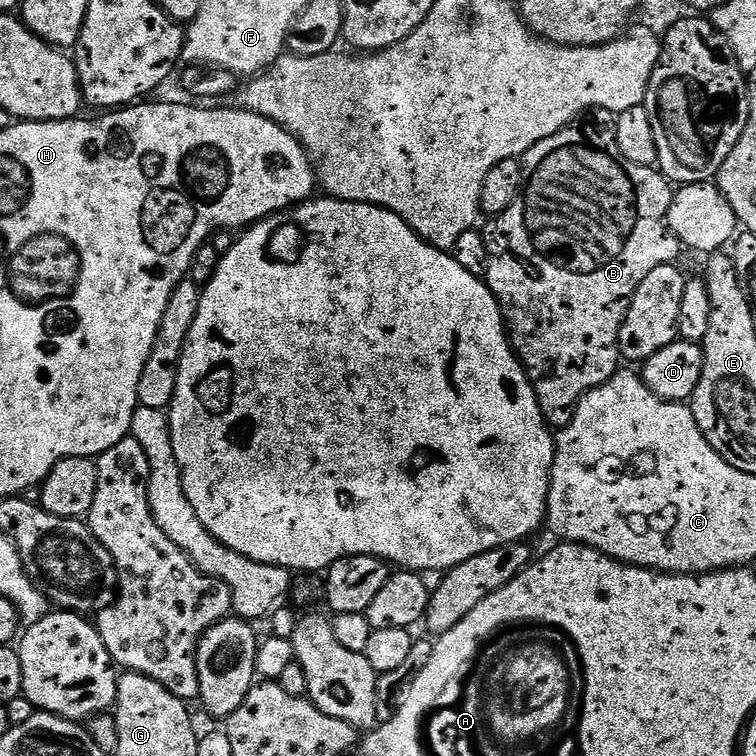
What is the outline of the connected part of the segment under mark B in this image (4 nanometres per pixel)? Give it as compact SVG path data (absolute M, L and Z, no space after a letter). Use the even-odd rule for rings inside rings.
M594 108L590 112L583 113L579 118L572 121L568 127L558 134L538 142L529 152L525 152L522 163L525 173L531 174L526 180L526 191L522 196L522 208L524 204L524 224L500 224L504 222L492 222L486 228L488 249L490 250L490 262L488 263L488 275L486 283L488 289L494 294L494 298L500 304L504 315L504 326L508 329L508 338L512 342L512 351L520 357L528 373L528 381L538 398L538 406L542 410L544 420L553 429L564 428L574 418L576 404L590 390L602 386L610 377L616 375L622 364L620 354L620 331L622 322L628 313L628 301L642 286L642 278L650 274L650 270L658 270L658 266L673 263L676 255L682 252L682 245L672 235L668 226L668 211L672 205L674 195L673 185L667 176L655 167L647 168L630 162L618 150L616 141L616 117L617 113L605 108Z

